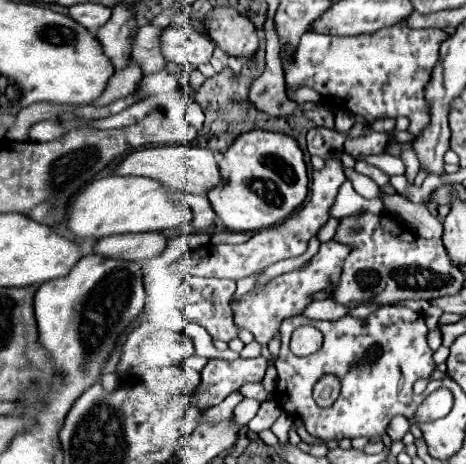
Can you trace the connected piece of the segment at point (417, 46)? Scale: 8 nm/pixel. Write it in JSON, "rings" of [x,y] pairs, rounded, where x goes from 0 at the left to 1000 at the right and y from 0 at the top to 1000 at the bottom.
{"rings":[[[867,50],[768,80],[712,80],[657,67],[622,119],[614,119],[614,101],[601,110],[614,196],[631,196],[627,188],[639,192],[639,183],[665,188],[695,218],[738,231],[785,261],[867,248],[880,256],[876,287],[897,291],[918,269],[910,188],[940,131],[944,93],[957,80],[948,63],[880,63]]]}

